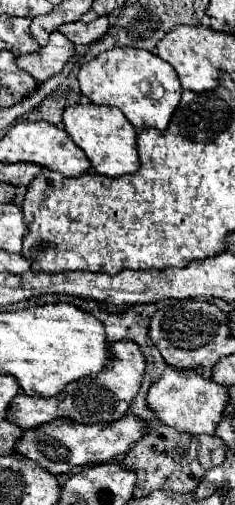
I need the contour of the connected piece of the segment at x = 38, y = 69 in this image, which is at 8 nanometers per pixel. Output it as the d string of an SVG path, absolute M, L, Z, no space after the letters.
M54 31L46 47L42 47L36 53L18 57L16 65L22 71L28 71L38 83L42 83L52 75L56 75L72 55L74 55L74 43L68 41L62 33Z

